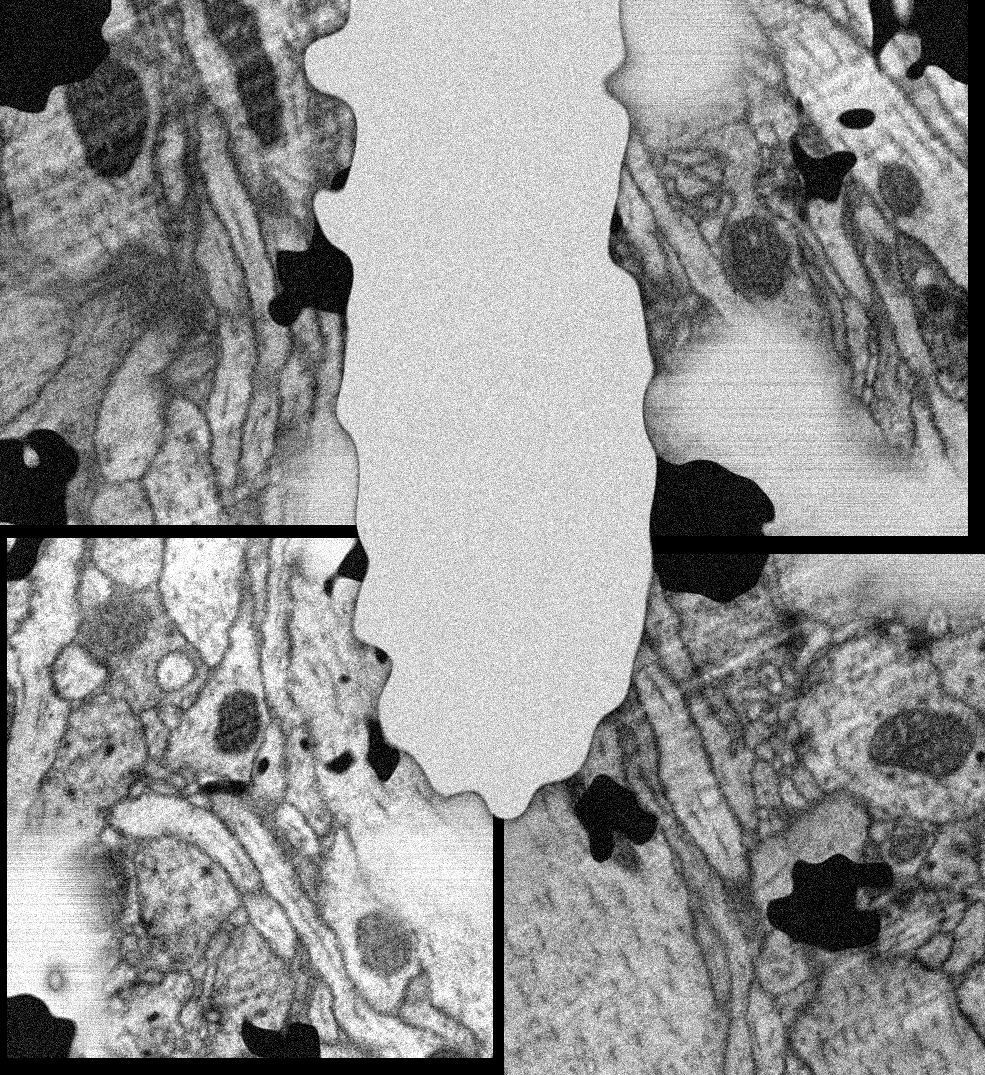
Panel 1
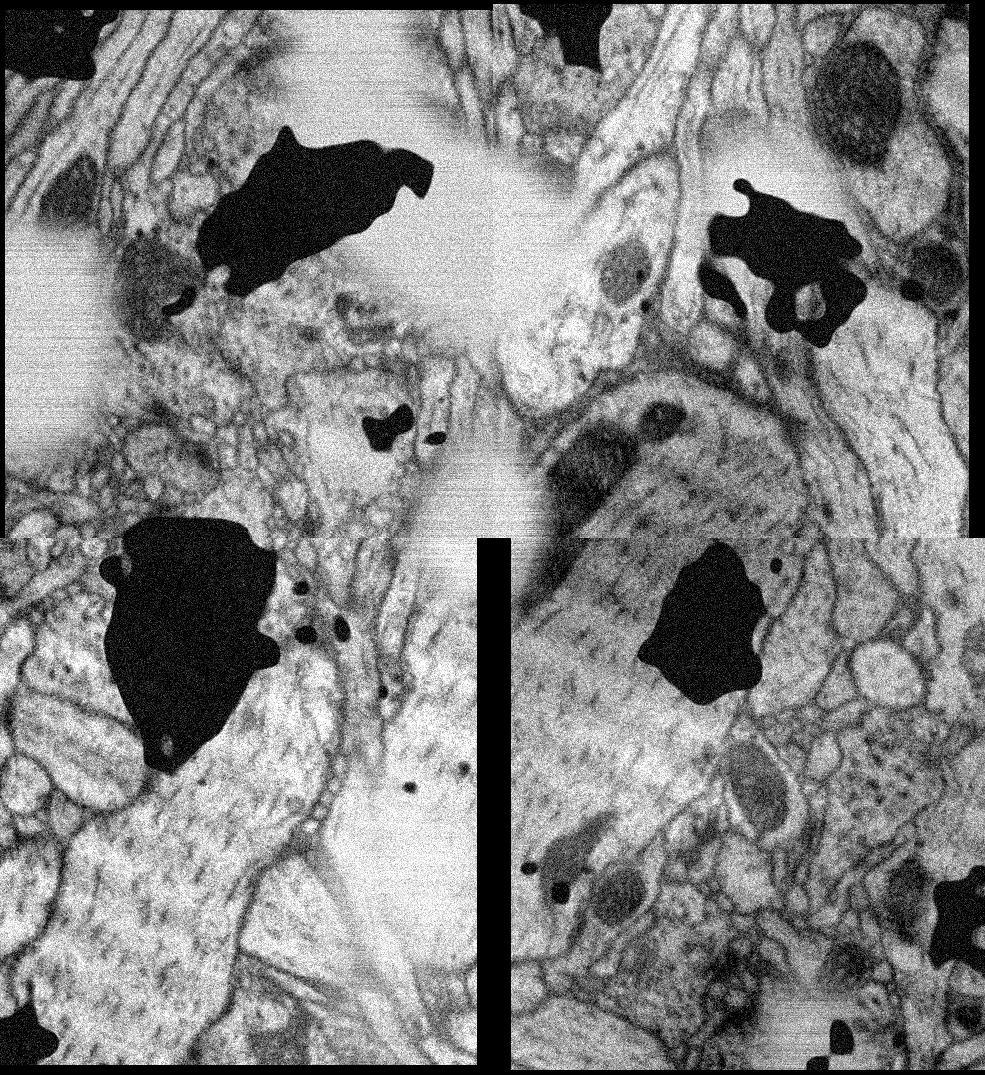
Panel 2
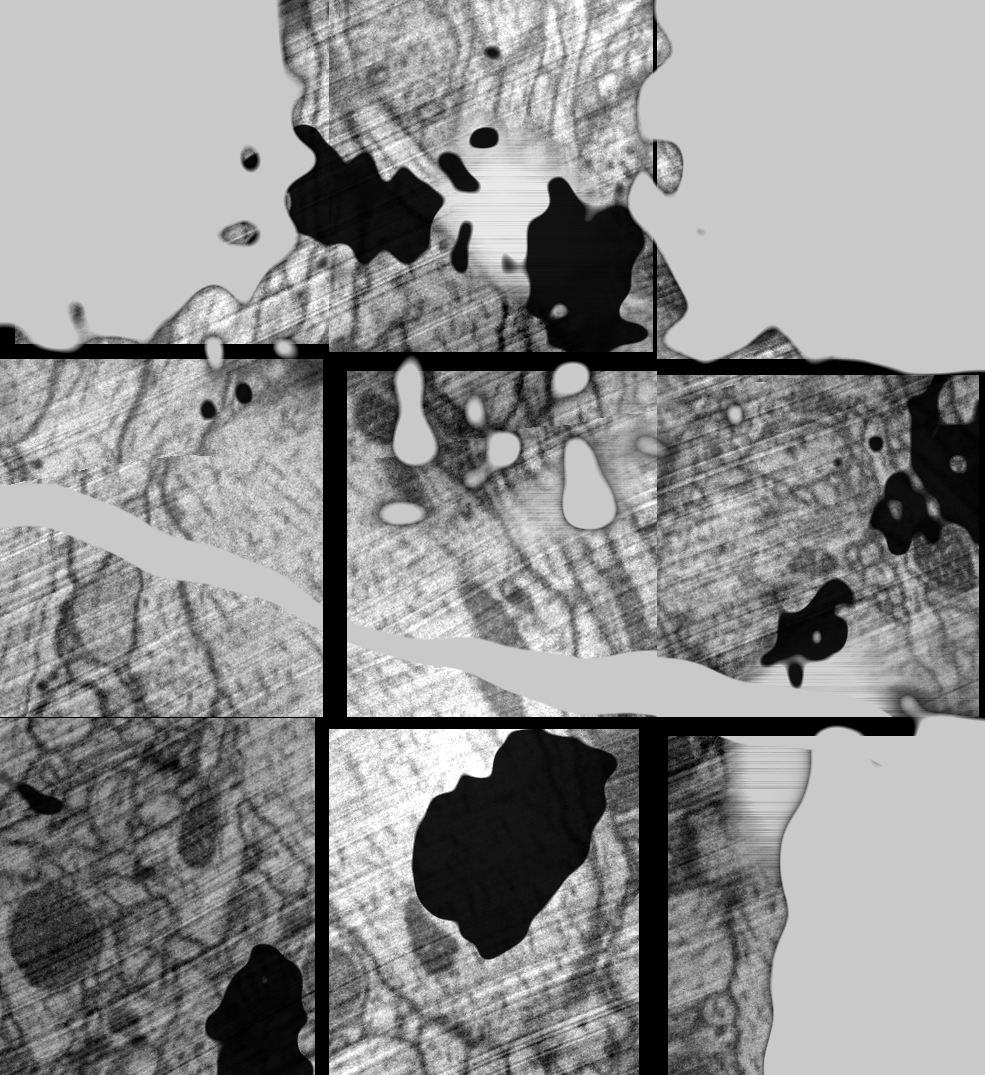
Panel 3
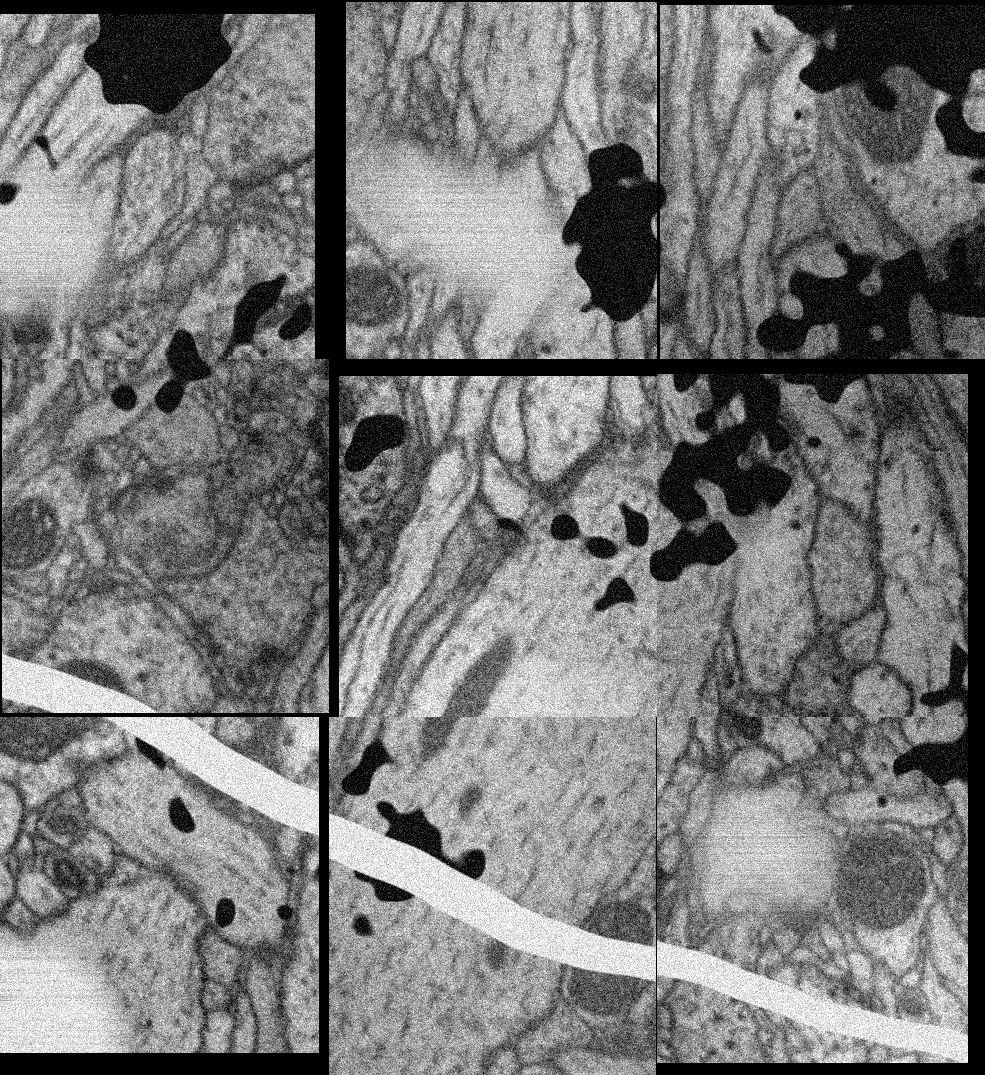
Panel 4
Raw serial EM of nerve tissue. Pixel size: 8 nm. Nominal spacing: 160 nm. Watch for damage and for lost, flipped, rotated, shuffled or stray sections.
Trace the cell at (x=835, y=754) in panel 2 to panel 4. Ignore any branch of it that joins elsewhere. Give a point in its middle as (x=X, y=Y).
(x=749, y=765)

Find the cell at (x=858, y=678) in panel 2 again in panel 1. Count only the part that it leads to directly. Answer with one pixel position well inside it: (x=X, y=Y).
(x=77, y=673)

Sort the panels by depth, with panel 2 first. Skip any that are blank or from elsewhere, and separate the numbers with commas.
2, 3, 4, 1

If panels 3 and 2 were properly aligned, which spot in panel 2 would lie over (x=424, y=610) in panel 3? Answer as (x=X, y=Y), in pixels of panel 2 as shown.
(x=582, y=603)

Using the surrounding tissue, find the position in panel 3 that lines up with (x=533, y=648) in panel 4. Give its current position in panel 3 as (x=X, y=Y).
(x=468, y=685)

